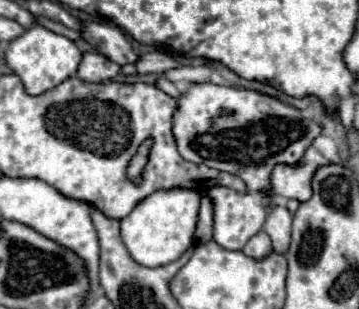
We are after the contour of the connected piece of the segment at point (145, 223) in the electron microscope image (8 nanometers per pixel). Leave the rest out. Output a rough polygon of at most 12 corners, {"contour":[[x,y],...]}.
{"contour":[[155,191],[121,237],[145,267],[177,261],[195,241],[201,195]]}

